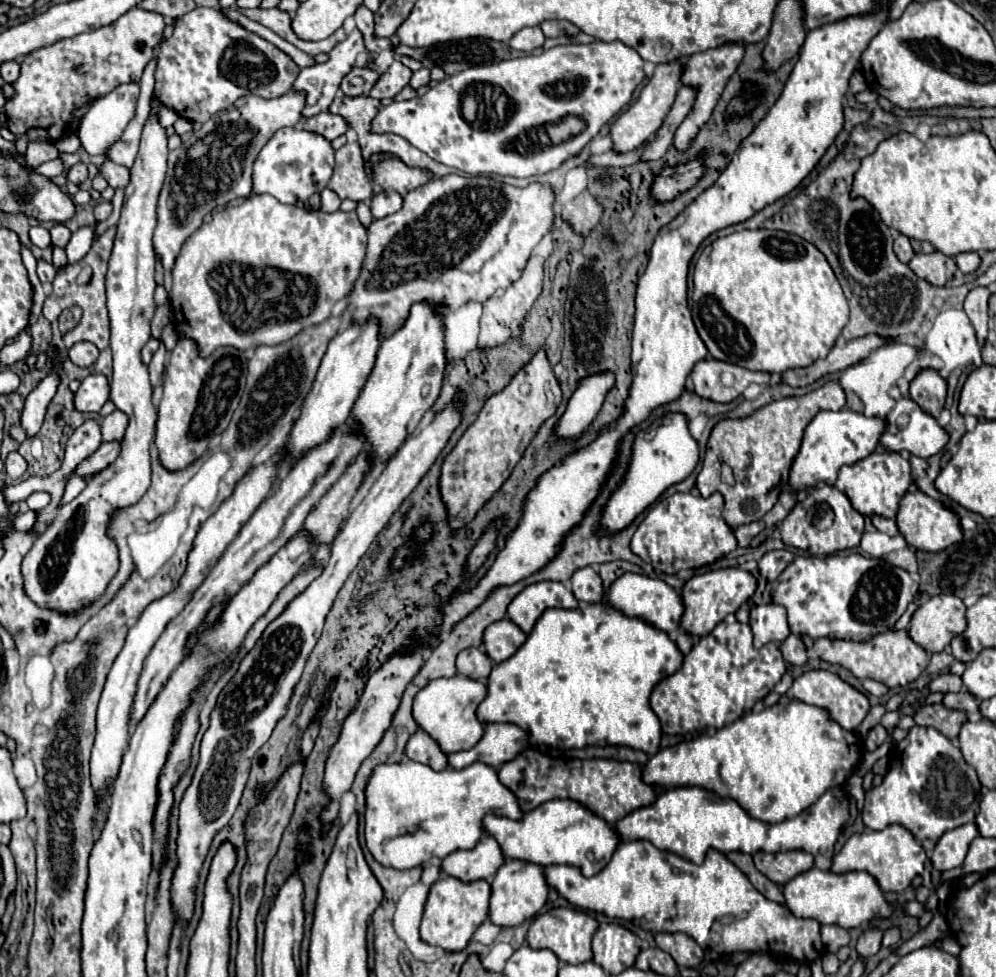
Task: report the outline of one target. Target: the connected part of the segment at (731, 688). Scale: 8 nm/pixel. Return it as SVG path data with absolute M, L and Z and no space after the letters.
M722 621L716 629L698 639L692 651L684 657L682 667L660 681L650 697L650 705L668 735L684 735L706 727L724 727L724 721L736 721L752 705L764 699L780 677L786 673L786 663L774 643L762 649L752 645L752 631L738 621Z

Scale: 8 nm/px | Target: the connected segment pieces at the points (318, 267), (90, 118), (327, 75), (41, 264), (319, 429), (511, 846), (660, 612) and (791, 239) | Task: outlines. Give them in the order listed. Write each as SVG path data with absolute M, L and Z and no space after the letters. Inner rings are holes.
M272 195L248 197L238 205L228 205L186 239L176 259L170 291L174 327L196 343L200 357L212 355L218 347L246 351L258 345L280 345L302 329L328 319L332 307L350 293L366 257L366 239L366 227L358 221L356 211L312 211L280 203Z
M124 83L116 89L112 89L108 95L102 95L92 109L86 113L86 117L80 123L80 143L82 147L90 153L90 155L100 155L106 153L108 147L122 135L122 131L126 129L126 125L130 123L130 119L134 117L136 111L136 101L138 101L138 93L140 93L140 85L138 83Z
M354 29L354 31L346 37L346 41L338 43L338 45L328 53L328 61L318 63L318 65L312 65L312 67L304 67L304 69L298 73L298 77L296 77L294 85L292 85L292 91L304 91L304 93L306 93L306 105L304 105L302 117L308 119L308 117L312 117L312 115L316 115L316 113L328 111L328 107L330 107L330 103L332 103L338 87L340 87L340 81L348 75L348 71L352 71L354 61L356 61L356 57L358 57L362 51L366 51L362 33L360 33L358 29Z
M38 261L38 277L40 277L42 283L54 281L54 277L56 277L56 267L50 265L50 263L46 263L46 261Z
M370 319L366 325L348 325L346 331L336 335L328 351L320 363L320 369L316 373L314 385L310 393L304 399L304 405L300 409L300 417L294 421L294 427L290 431L290 439L284 447L288 447L288 459L294 463L308 451L308 447L318 447L332 435L332 427L340 427L340 423L346 423L352 411L354 401L358 399L376 359L376 351L380 347L378 339L378 321Z
M556 799L542 803L540 807L524 813L520 821L486 815L482 819L482 827L488 835L492 835L506 859L520 859L536 865L550 865L550 863L564 863L572 867L580 867L584 875L592 877L596 875L612 857L612 851L618 845L618 835L612 827L600 817L596 817L592 811L582 807L576 801L570 799ZM592 851L592 859L586 857L586 853Z
M636 573L620 575L608 587L604 603L608 607L616 607L616 611L624 611L624 615L628 615L628 617L644 619L646 623L652 623L654 627L658 627L666 633L680 629L680 617L684 611L680 595L670 585L666 585L662 579L652 579L648 575L636 575Z
M738 231L704 247L694 265L692 319L708 353L750 371L784 373L824 359L848 323L848 301L826 257L808 241L784 231Z

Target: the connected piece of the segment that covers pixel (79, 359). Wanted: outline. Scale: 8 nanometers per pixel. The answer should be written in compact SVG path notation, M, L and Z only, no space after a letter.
M80 341L80 343L74 343L68 349L68 357L78 367L92 367L96 363L96 359L98 359L98 349L96 349L94 343Z

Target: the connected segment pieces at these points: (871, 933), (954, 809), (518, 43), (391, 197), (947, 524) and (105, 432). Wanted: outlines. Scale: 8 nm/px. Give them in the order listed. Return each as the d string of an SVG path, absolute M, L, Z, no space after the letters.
M866 929L860 939L858 939L858 945L856 945L856 951L860 955L876 955L878 949L880 949L880 941L882 941L882 931L880 929Z
M914 725L904 739L904 749L894 753L882 785L866 793L862 819L866 827L876 831L898 823L906 827L916 841L936 841L946 831L974 821L980 803L980 789L976 771L964 761L958 747L936 729Z
M524 27L524 29L520 29L520 31L508 41L508 45L510 45L512 49L530 53L530 51L534 51L534 49L538 49L538 47L544 45L544 41L542 41L542 31L540 31L540 27Z
M380 191L370 201L374 219L382 219L382 217L398 211L400 207L402 207L402 197L396 191Z
M908 491L900 499L900 509L896 515L896 525L900 535L906 539L906 543L918 551L928 551L928 553L938 553L952 543L958 543L962 539L962 529L960 529L960 519L946 509L940 501L934 501L932 497L924 495L922 491Z
M114 411L110 413L106 419L100 421L102 427L102 437L104 441L114 441L114 439L122 439L124 431L128 427L128 415L124 415L122 411Z

